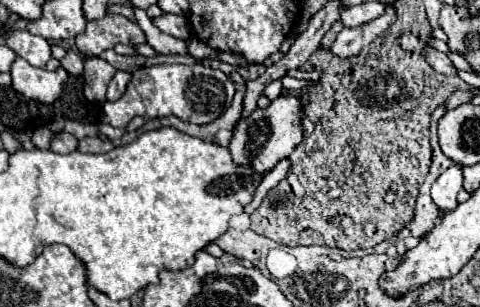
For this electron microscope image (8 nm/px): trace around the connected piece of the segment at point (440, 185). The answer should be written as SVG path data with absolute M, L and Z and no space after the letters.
M450 166L440 178L432 184L432 200L442 210L454 210L458 206L458 192L462 188L462 166Z

